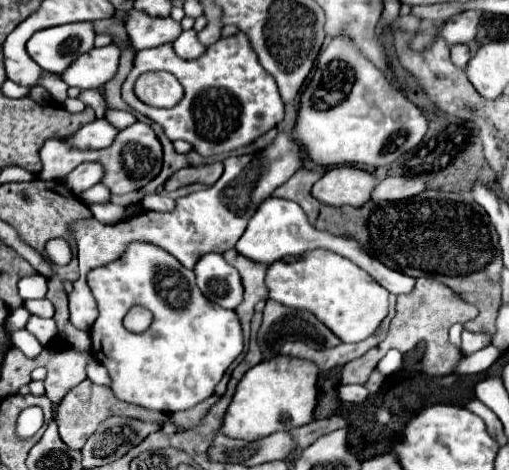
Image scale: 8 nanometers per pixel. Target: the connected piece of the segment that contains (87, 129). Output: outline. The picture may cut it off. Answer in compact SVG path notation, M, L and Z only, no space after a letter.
M100 118L60 140L64 140L64 144L70 144L70 148L100 150L100 148L108 148L114 142L116 134L118 134L118 130L112 124L108 124L106 118Z

